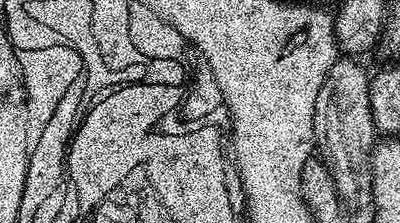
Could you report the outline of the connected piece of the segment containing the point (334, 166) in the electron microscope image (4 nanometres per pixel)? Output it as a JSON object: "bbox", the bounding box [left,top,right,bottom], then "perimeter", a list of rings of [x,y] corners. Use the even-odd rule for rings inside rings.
{"bbox":[313,57,379,205],"perimeter":[[[339,57],[331,65],[319,98],[315,101],[315,125],[313,137],[319,158],[327,165],[335,181],[335,189],[342,205],[368,200],[372,196],[369,162],[379,136],[371,113],[369,96],[370,72],[360,67],[353,57]]]}

